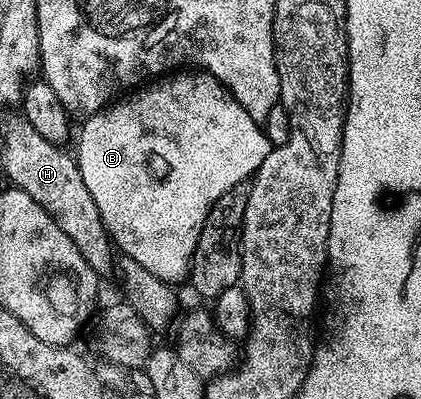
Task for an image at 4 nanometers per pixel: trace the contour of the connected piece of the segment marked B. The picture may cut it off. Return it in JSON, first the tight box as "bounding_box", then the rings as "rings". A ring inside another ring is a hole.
{"bounding_box":[75,72,270,284],"rings":[[[173,72],[168,76],[158,77],[124,96],[104,106],[101,110],[96,110],[94,114],[88,115],[81,126],[81,135],[77,138],[77,150],[75,157],[79,172],[83,172],[83,184],[87,184],[87,192],[91,192],[91,200],[95,200],[95,208],[99,208],[99,216],[103,220],[105,230],[113,239],[113,245],[124,257],[135,260],[135,264],[143,264],[151,276],[159,276],[159,280],[170,284],[177,284],[177,281],[184,279],[188,275],[189,268],[193,264],[193,253],[197,247],[199,236],[203,232],[203,224],[207,220],[207,212],[235,184],[240,182],[249,182],[256,175],[257,170],[263,164],[263,160],[270,152],[270,144],[265,135],[262,123],[251,120],[218,78],[212,78],[210,74],[204,72]]]}

